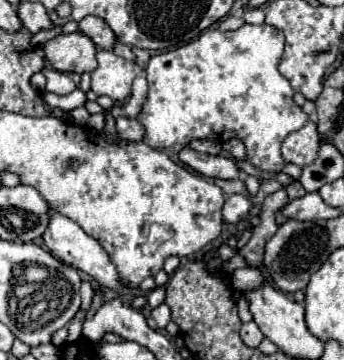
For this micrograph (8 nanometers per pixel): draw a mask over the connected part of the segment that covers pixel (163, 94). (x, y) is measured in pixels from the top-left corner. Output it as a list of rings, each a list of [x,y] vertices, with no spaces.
[[[261,23],[243,25],[237,31],[207,29],[197,41],[191,41],[173,51],[151,57],[147,73],[147,99],[137,115],[137,121],[145,127],[145,143],[153,149],[167,149],[173,145],[185,145],[191,139],[213,139],[229,141],[233,137],[241,139],[247,147],[247,161],[261,171],[279,173],[285,165],[281,157],[283,139],[301,129],[309,115],[293,101],[293,89],[289,81],[279,73],[279,63],[285,47],[285,35],[281,29]]]

